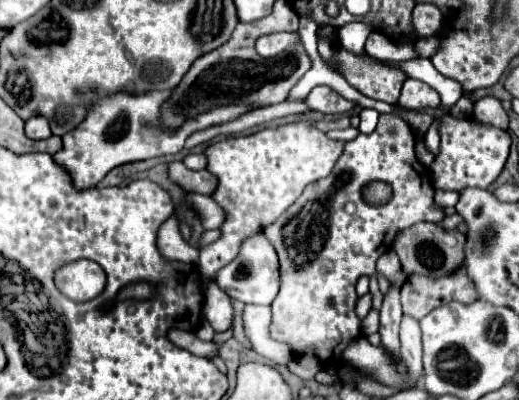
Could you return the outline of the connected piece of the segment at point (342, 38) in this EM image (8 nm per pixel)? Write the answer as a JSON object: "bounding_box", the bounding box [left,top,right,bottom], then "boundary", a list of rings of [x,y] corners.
{"bounding_box":[339,22,375,55],"boundary":[[[352,22],[339,29],[339,43],[353,55],[361,55],[365,49],[365,39],[375,28],[364,22]]]}

